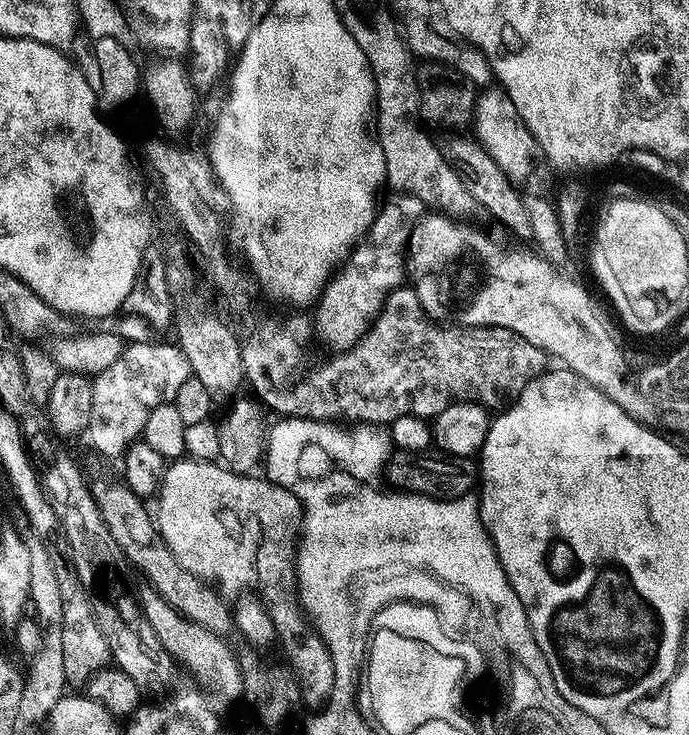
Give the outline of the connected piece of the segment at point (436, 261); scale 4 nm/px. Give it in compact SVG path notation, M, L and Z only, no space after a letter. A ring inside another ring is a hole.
M426 214L416 223L416 229L408 239L406 253L406 276L410 287L415 290L424 312L437 322L455 322L460 326L509 328L514 334L534 342L549 357L557 356L567 371L578 374L590 386L594 386L610 402L622 406L630 418L640 424L655 425L657 405L640 392L639 383L628 381L628 364L618 341L604 325L592 296L576 280L563 276L563 271L546 261L540 255L528 252L512 252L504 256L490 237L470 228L466 222L457 222L443 214Z

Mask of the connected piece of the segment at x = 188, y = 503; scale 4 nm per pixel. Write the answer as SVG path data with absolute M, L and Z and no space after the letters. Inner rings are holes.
M181 458L175 462L169 463L167 467L165 467L164 481L160 483L160 490L155 503L156 502L156 512L154 508L154 523L158 529L159 539L162 541L163 547L168 548L170 554L174 554L174 558L179 562L180 568L184 572L194 574L205 585L215 586L225 597L232 596L231 598L236 598L241 594L253 592L261 603L264 604L264 609L270 614L270 622L274 622L274 630L276 631L279 647L284 647L284 656L288 659L288 661L286 661L287 667L300 684L301 701L303 701L305 705L315 706L325 693L332 693L334 690L334 679L332 676L332 666L331 663L329 663L330 650L324 644L324 639L316 633L308 617L305 616L296 591L296 549L298 547L298 529L302 523L300 499L290 490L286 490L282 486L272 483L272 481L267 478L261 478L261 480L259 480L256 474L232 472L229 468L225 468L219 463L210 460Z

